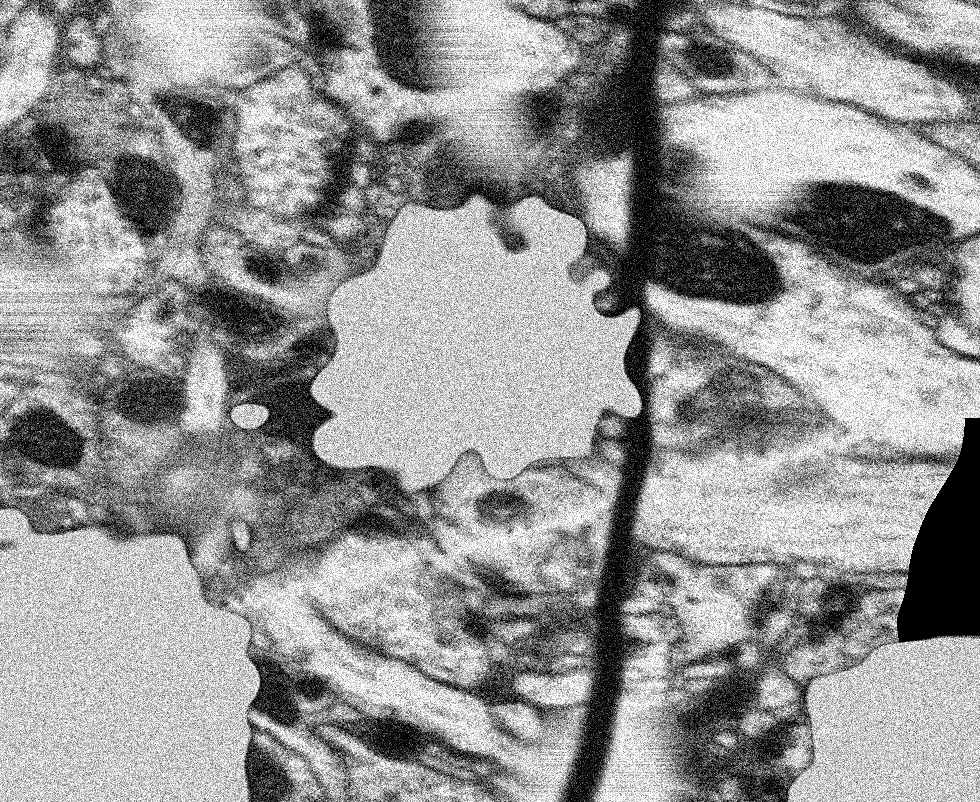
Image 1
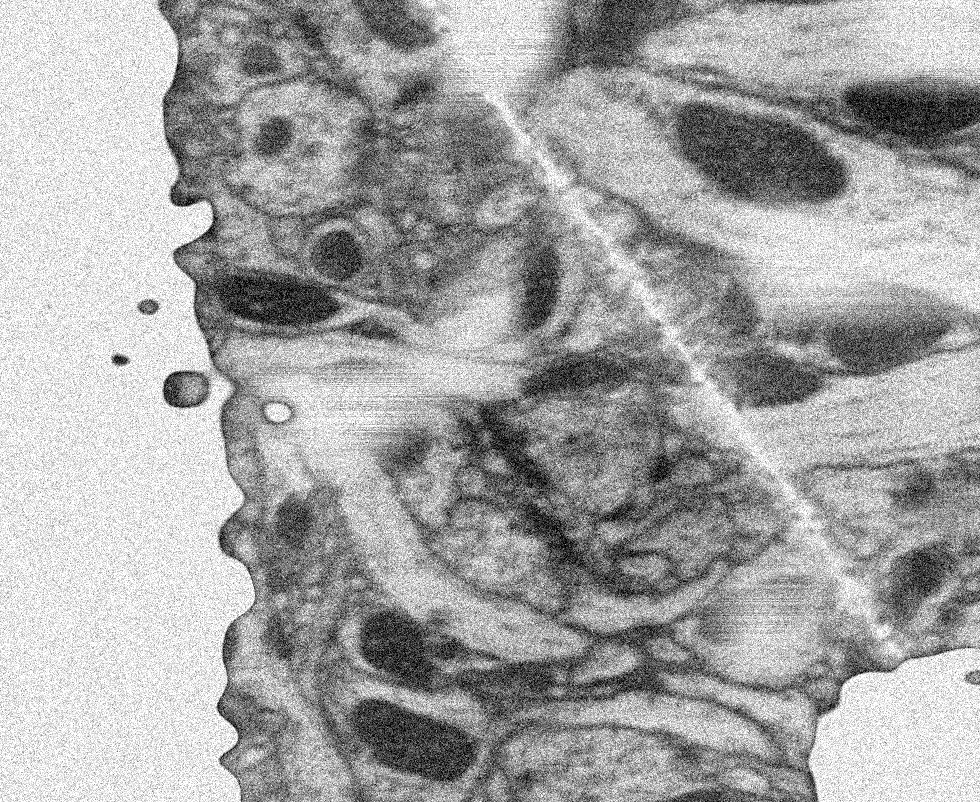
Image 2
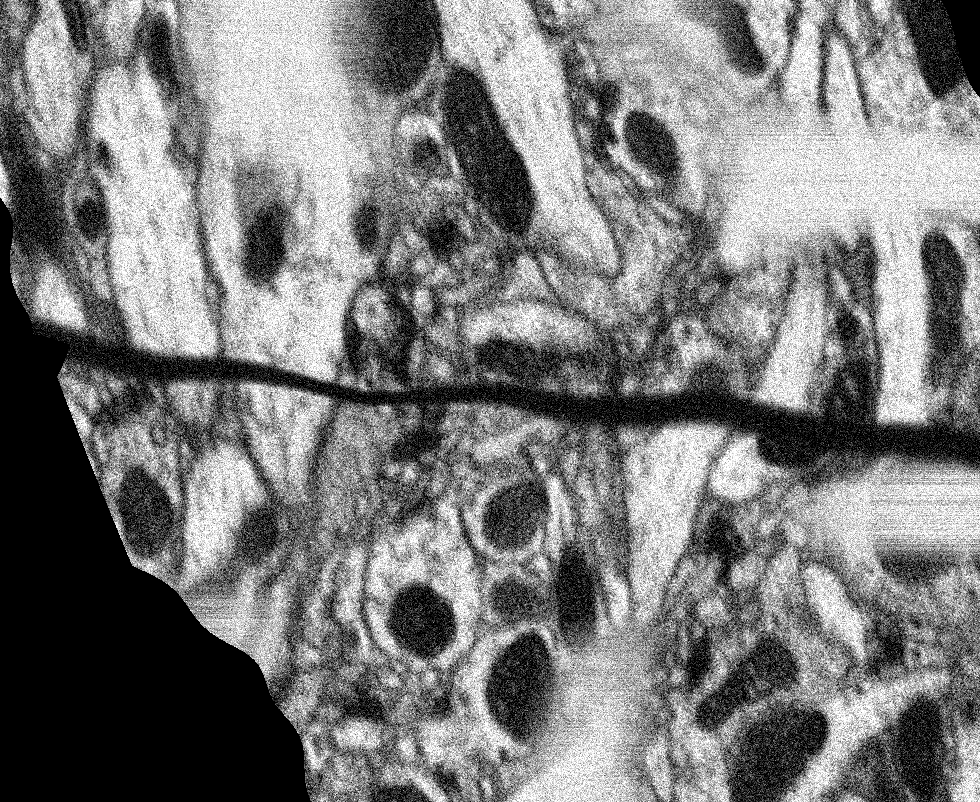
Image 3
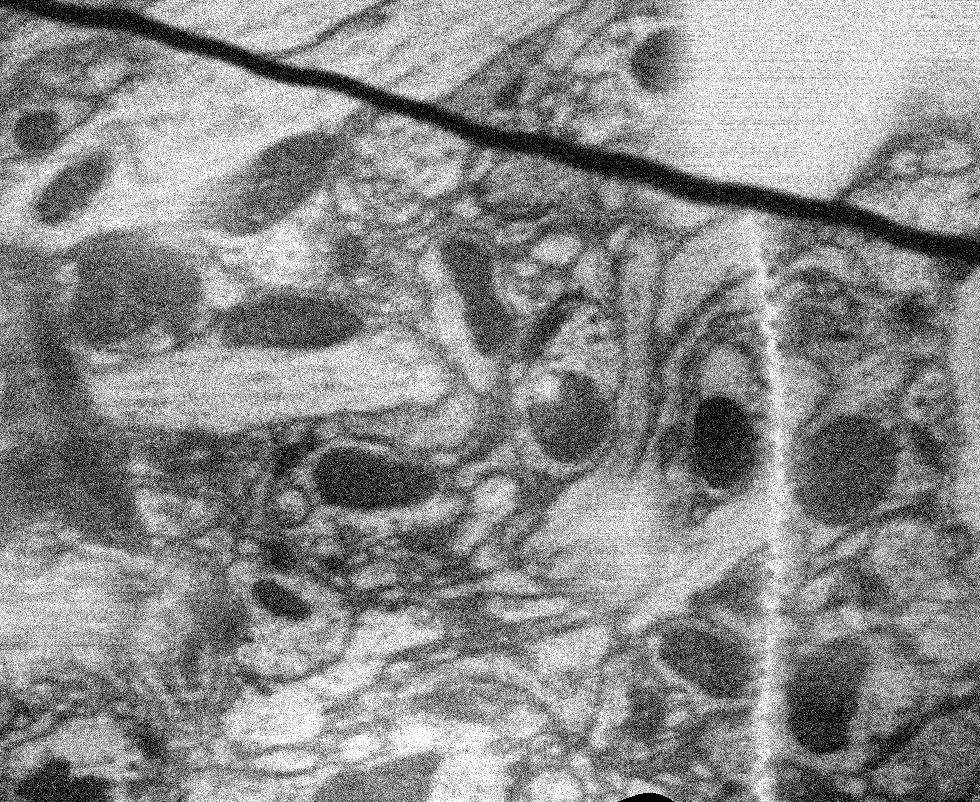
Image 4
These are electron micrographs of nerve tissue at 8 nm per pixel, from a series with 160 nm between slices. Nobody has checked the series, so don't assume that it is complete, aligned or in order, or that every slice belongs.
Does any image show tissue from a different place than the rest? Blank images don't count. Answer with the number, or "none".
none

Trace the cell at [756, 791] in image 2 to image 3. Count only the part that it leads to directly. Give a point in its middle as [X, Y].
[881, 4]

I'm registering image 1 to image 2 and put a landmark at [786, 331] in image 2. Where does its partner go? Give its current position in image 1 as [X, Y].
[671, 411]

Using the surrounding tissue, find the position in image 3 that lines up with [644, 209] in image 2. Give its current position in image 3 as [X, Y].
[351, 290]

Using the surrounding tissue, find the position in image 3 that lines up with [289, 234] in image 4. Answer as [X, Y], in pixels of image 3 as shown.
[412, 208]

